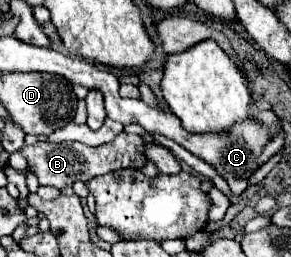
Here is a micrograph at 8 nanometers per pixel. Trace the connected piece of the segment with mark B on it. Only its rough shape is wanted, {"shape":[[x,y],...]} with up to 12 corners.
{"shape":[[118,134],[102,146],[24,146],[40,186],[64,188],[142,168],[144,140]]}

